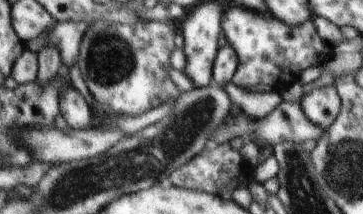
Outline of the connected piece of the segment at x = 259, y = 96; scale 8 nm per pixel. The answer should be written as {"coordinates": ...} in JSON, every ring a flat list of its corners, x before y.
{"coordinates":[[233,81,224,89,233,103,251,120,266,117,283,100,279,92,258,92,238,87]]}

